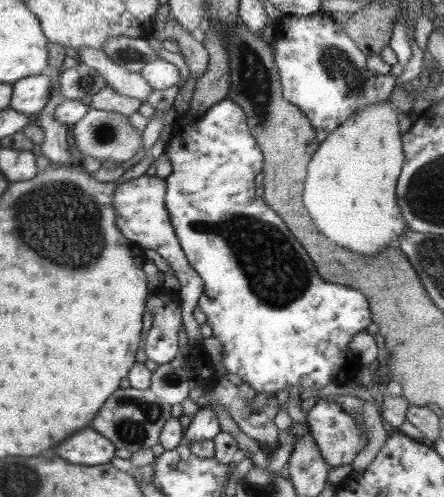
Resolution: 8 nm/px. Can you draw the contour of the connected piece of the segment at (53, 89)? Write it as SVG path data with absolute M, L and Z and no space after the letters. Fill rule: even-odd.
M50 66L50 99L48 104L40 112L39 125L44 129L44 140L42 144L37 147L37 152L46 156L50 160L51 165L57 166L69 166L70 164L70 144L68 144L68 138L70 138L71 127L58 122L53 117L54 109L60 105L60 99L64 99L64 96L60 93L60 75L62 75L62 67L56 68Z

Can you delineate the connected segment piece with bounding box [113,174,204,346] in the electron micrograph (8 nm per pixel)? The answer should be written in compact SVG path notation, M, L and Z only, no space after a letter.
M144 174L138 178L120 183L116 187L116 191L113 192L113 210L116 212L116 226L128 240L144 249L155 250L168 262L172 274L178 278L178 282L181 284L178 291L181 300L180 306L182 306L181 324L186 329L189 343L202 346L204 339L200 334L201 325L196 322L192 312L198 306L200 296L204 292L204 281L190 266L189 260L182 250L178 237L174 232L168 209L166 209L164 196L166 196L166 181L156 175Z

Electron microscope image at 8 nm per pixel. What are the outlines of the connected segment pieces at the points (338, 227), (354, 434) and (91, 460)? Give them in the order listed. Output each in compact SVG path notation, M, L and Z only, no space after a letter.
M392 98L368 104L358 112L352 112L351 118L334 132L327 133L326 139L308 162L303 204L318 230L336 246L362 256L374 256L386 246L396 245L398 238L404 234L407 225L397 203L396 186L405 159L399 120L407 115L410 112L400 111Z
M319 399L307 412L310 434L321 450L321 456L327 465L333 469L339 466L352 465L353 460L366 446L366 439L360 435L356 421L333 399Z
M86 428L64 440L56 448L56 454L68 462L86 462L90 466L96 466L110 463L115 457L116 450L111 440Z

